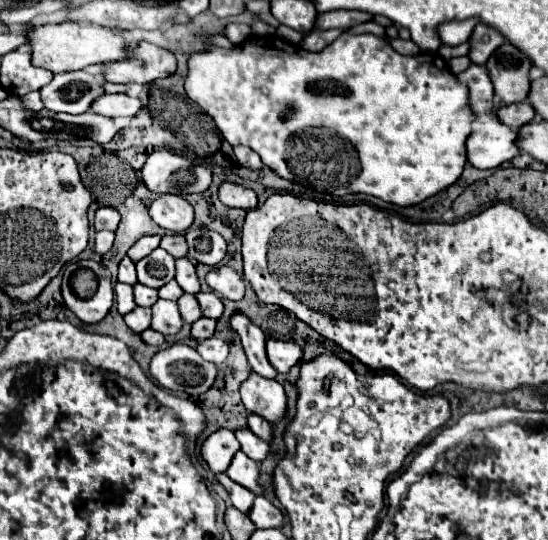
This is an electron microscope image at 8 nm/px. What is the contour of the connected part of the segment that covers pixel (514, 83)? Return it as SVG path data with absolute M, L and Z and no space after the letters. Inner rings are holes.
M504 42L486 62L494 94L504 102L504 104L514 104L514 102L524 102L530 90L530 80L528 80L528 70L530 70L530 60L518 52L516 46L510 42Z

